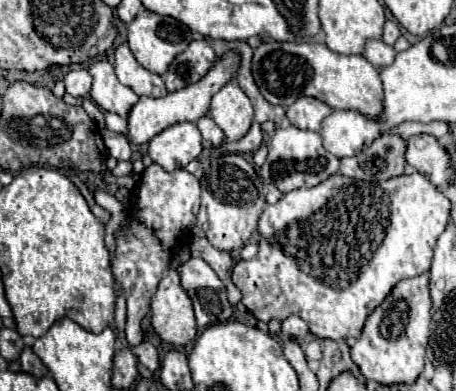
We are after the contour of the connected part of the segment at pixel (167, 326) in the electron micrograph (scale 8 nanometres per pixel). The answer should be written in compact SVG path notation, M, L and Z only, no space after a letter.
M175 269L167 271L165 277L161 279L157 293L151 297L151 327L155 333L169 345L175 347L185 347L195 341L197 337L197 325L195 325L195 315L193 315L193 305L187 293L179 285L179 275Z

